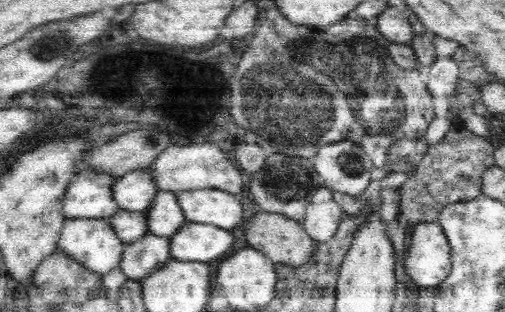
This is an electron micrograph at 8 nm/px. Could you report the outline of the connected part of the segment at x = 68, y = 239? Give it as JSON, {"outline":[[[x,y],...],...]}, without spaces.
{"outline":[[[77,218],[65,219],[60,236],[58,237],[57,249],[67,256],[77,260],[86,269],[97,274],[108,274],[110,270],[119,267],[126,243],[118,238],[112,229],[108,218]]]}

